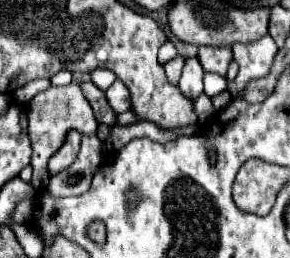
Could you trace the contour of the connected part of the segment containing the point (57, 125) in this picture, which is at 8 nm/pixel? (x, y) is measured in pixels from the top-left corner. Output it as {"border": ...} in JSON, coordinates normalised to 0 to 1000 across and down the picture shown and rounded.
{"border":[[[241,322],[228,337],[172,337],[159,353],[138,353],[97,399],[97,531],[110,547],[110,647],[117,647],[110,717],[124,733],[159,725],[166,616],[172,601],[186,601],[186,585],[200,585],[200,570],[214,562],[214,531],[228,531],[228,508],[241,500],[269,500],[276,523],[331,523],[338,500],[338,469],[324,461],[317,415],[283,368],[269,322]]]}

